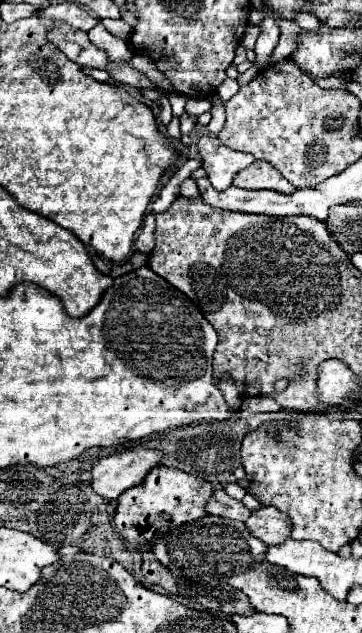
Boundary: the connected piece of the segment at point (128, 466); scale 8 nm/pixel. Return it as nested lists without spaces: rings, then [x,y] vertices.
[[[130,449],[124,453],[100,457],[92,469],[92,487],[108,501],[118,499],[126,489],[142,485],[146,475],[162,463],[158,449]]]

